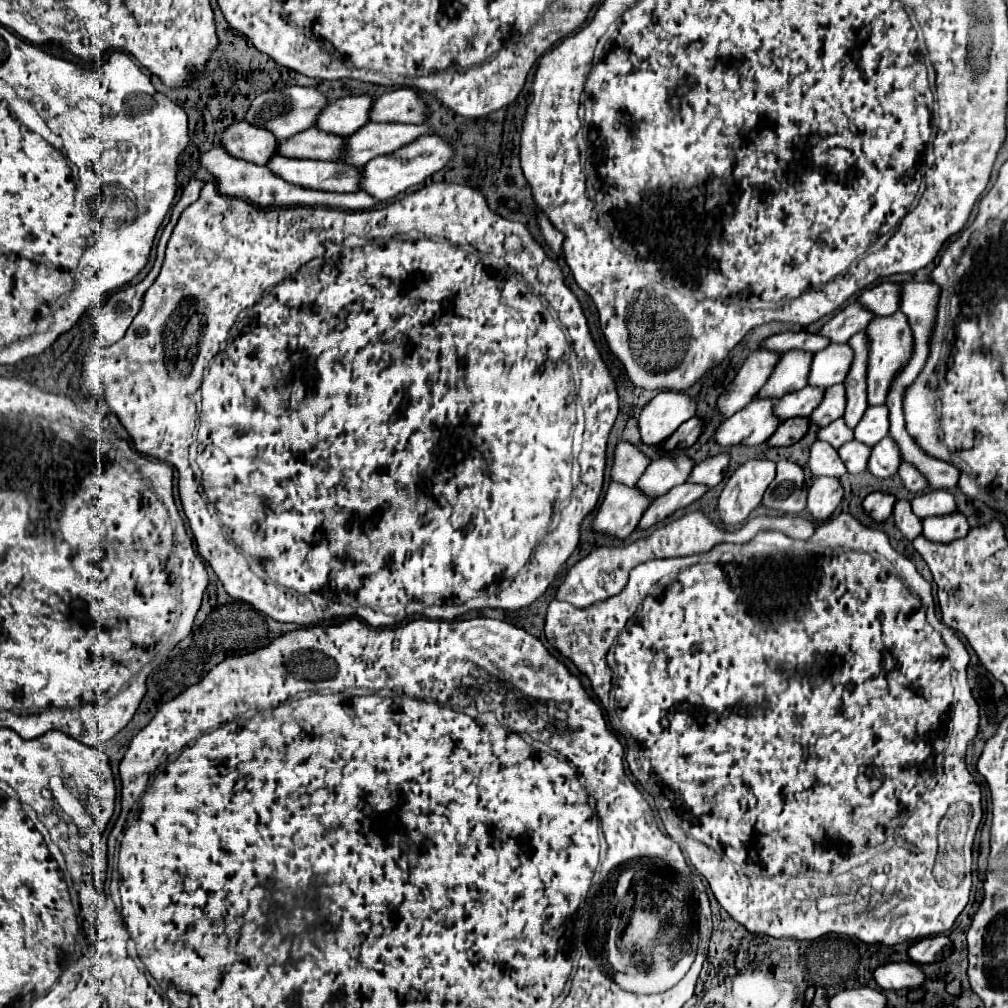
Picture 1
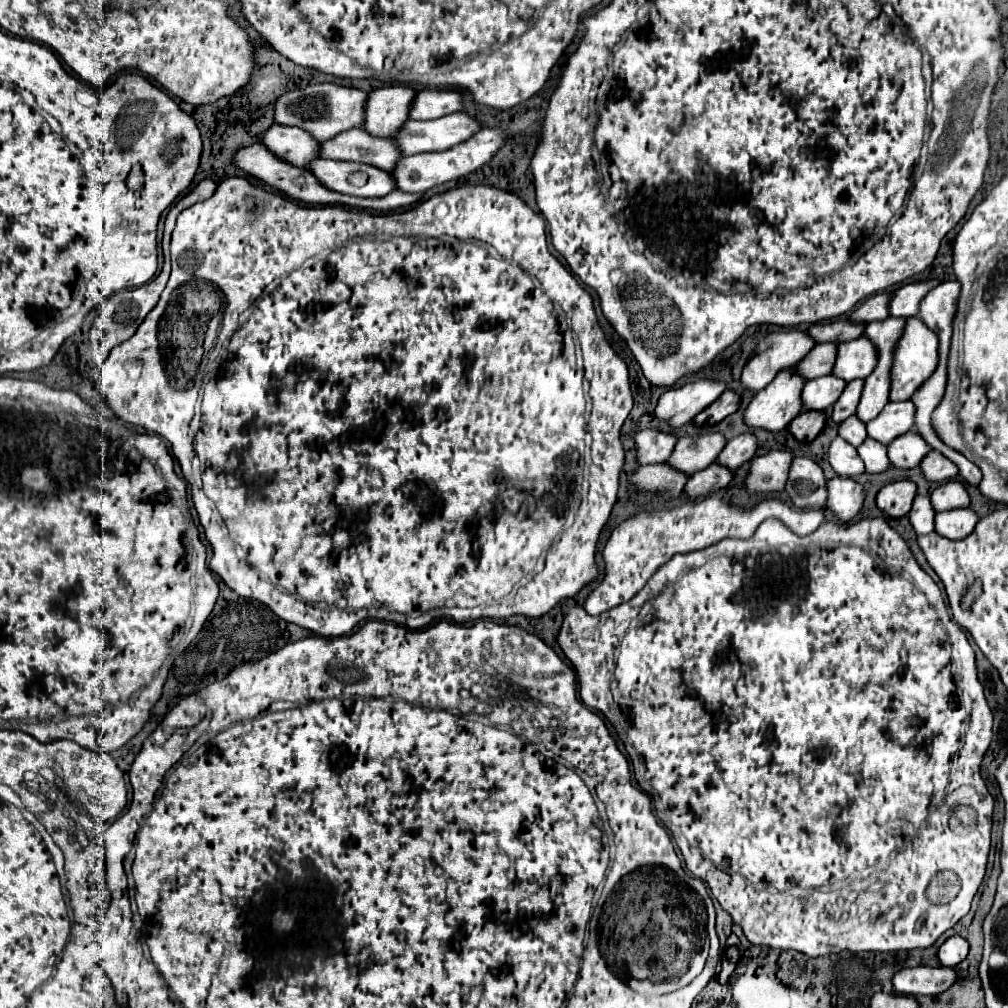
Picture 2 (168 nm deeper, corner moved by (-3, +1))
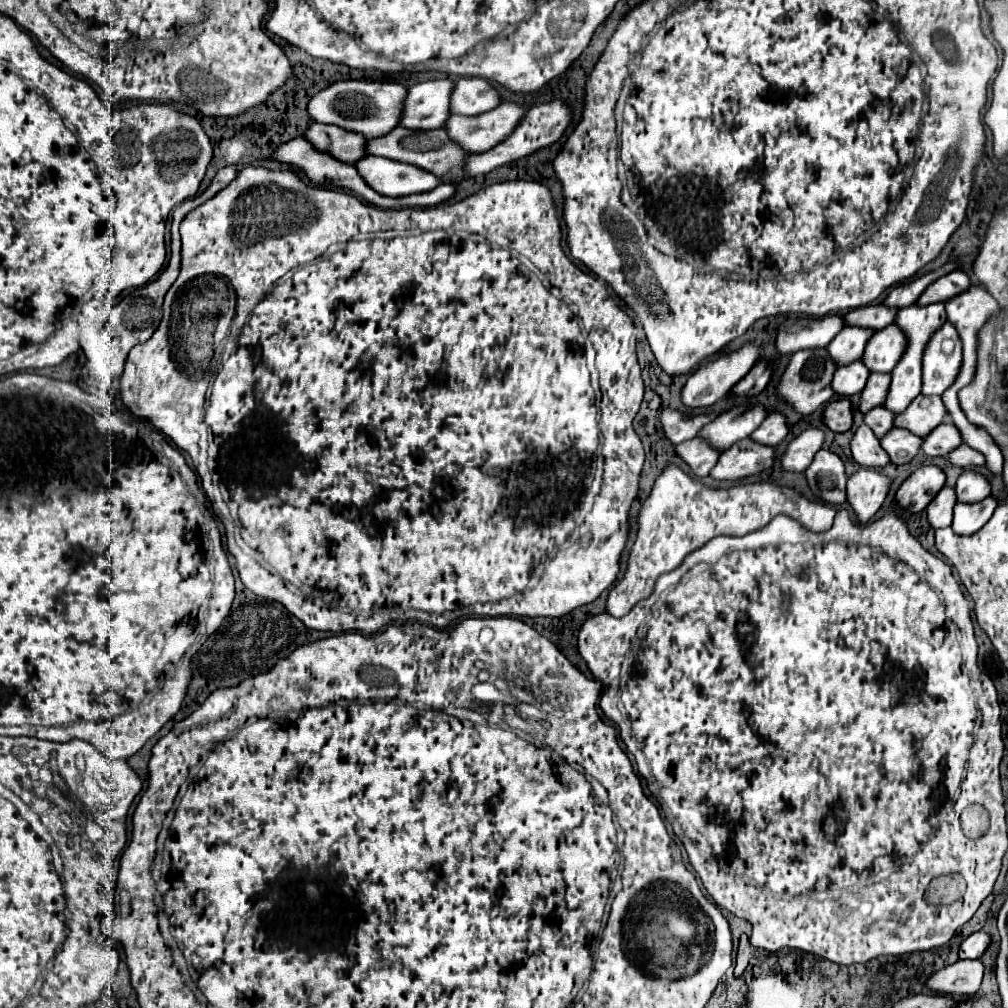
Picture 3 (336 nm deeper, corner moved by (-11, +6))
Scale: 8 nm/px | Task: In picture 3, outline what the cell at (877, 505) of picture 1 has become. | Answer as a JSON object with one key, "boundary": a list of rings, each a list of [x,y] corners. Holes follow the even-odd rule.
{"boundary":[[[920,467],[916,469],[896,491],[896,501],[900,507],[912,511],[912,513],[920,513],[930,501],[932,497],[944,487],[944,473],[938,467]]]}

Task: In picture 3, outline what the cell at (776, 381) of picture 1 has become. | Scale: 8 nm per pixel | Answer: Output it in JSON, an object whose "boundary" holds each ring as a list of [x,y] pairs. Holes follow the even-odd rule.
{"boundary":[[[844,327],[828,345],[826,351],[836,365],[850,365],[862,357],[862,349],[870,339],[872,329],[850,329]]]}

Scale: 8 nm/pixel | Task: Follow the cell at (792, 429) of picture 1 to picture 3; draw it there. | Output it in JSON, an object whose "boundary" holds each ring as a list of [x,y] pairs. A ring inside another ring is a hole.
{"boundary":[[[838,399],[830,401],[822,413],[822,423],[834,431],[834,433],[844,433],[852,427],[852,411],[850,411],[850,401],[848,399]]]}

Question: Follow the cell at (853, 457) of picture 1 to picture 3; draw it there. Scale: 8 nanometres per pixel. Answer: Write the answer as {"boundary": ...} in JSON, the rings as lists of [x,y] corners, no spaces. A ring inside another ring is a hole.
{"boundary":[[[896,427],[896,429],[890,429],[880,439],[880,445],[888,453],[894,465],[904,465],[904,463],[910,463],[914,455],[920,451],[920,441],[922,437],[916,437],[910,431]]]}

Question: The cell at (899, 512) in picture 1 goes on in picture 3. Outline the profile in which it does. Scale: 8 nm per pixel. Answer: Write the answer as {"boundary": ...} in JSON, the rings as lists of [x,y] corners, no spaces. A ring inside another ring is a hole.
{"boundary":[[[942,487],[942,489],[938,491],[938,495],[936,495],[936,497],[928,503],[928,507],[926,507],[928,523],[930,523],[934,529],[950,527],[954,503],[956,503],[954,489],[952,489],[952,487]]]}

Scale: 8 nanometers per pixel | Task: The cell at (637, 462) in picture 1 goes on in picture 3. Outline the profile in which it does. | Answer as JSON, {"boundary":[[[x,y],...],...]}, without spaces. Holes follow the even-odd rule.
{"boundary":[[[664,409],[662,415],[660,415],[660,421],[662,421],[662,429],[664,429],[666,439],[676,445],[676,443],[694,439],[696,433],[702,429],[702,425],[706,425],[714,417],[716,415],[694,415],[694,417],[688,417],[688,415],[680,413],[680,411]]]}

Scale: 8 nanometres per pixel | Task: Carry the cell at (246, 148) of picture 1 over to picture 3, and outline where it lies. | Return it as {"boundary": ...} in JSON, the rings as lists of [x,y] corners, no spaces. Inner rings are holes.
{"boundary":[[[312,123],[304,131],[304,139],[310,141],[314,145],[314,149],[318,149],[322,153],[328,153],[342,163],[352,163],[358,157],[364,157],[362,141],[366,141],[366,139],[362,135],[350,133],[342,127]]]}

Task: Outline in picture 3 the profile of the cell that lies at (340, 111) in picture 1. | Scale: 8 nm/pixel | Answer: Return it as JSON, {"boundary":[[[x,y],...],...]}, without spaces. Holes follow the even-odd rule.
{"boundary":[[[434,79],[408,87],[402,103],[400,127],[406,129],[440,129],[450,115],[448,99],[454,83],[450,79]]]}

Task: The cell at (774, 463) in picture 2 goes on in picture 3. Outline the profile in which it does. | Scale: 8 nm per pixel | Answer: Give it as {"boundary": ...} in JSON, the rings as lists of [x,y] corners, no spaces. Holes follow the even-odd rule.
{"boundary":[[[806,429],[802,435],[792,439],[780,459],[784,471],[802,473],[814,459],[816,451],[824,443],[824,433],[820,429]]]}

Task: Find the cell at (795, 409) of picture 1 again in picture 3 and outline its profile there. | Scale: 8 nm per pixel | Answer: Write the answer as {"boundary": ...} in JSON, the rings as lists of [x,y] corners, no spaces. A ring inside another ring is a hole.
{"boundary":[[[854,361],[846,367],[838,367],[832,377],[832,391],[842,397],[850,397],[862,391],[862,385],[866,385],[866,377],[870,371],[862,365],[862,361]]]}

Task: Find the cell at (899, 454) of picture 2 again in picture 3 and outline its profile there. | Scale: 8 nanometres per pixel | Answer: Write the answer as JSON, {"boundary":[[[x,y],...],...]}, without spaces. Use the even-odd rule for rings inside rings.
{"boundary":[[[942,423],[934,427],[926,437],[922,437],[920,451],[928,457],[946,457],[952,449],[962,445],[962,439],[958,437],[958,429],[954,429],[952,423]]]}

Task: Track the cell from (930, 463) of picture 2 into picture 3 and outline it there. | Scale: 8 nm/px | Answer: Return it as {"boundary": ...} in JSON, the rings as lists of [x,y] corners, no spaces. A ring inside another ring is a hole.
{"boundary":[[[962,445],[954,451],[950,451],[948,461],[956,467],[980,467],[980,465],[984,465],[984,457],[978,451],[970,449],[968,445]]]}

